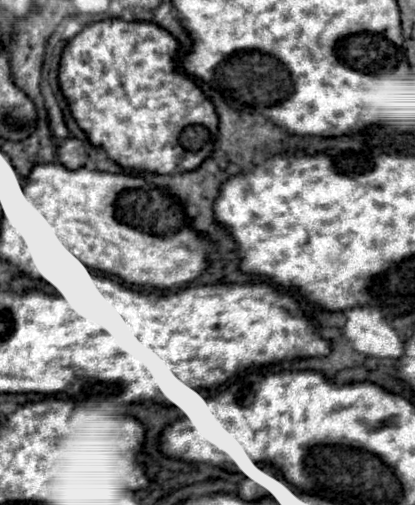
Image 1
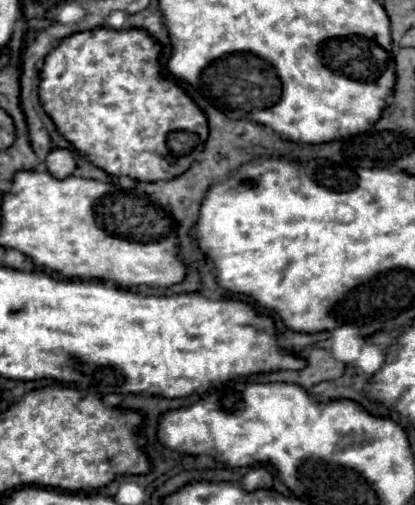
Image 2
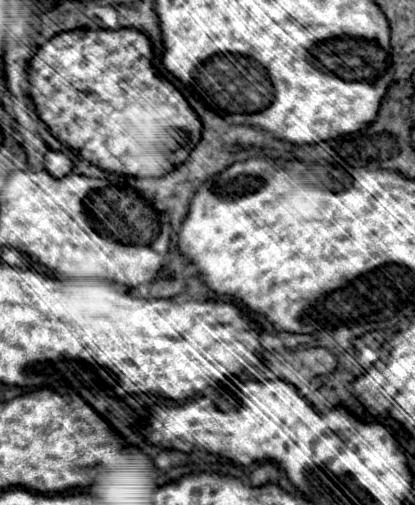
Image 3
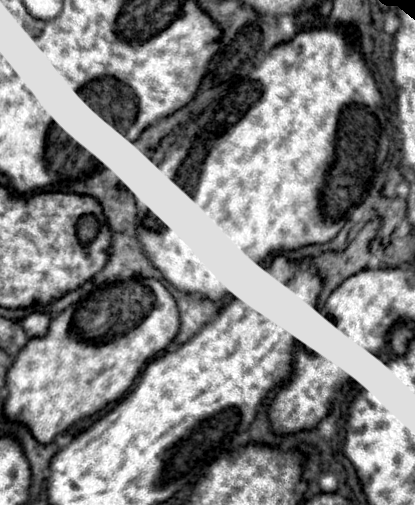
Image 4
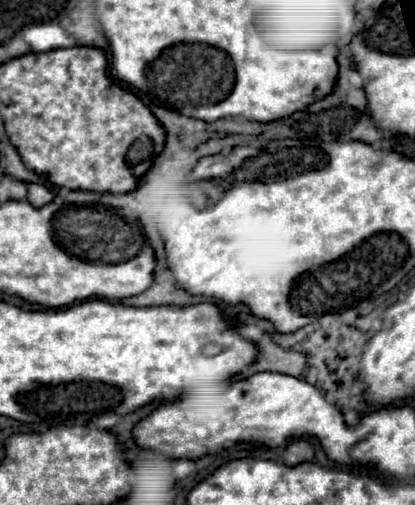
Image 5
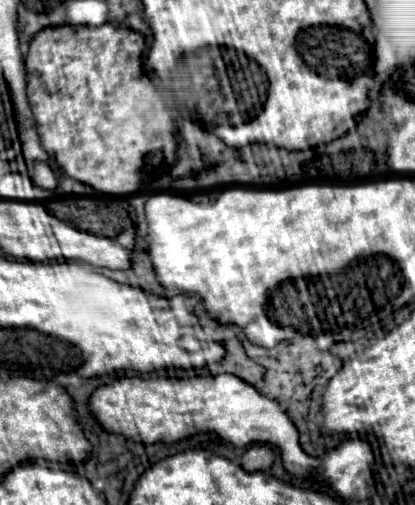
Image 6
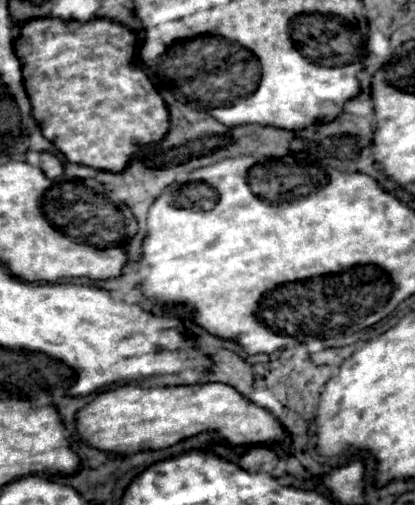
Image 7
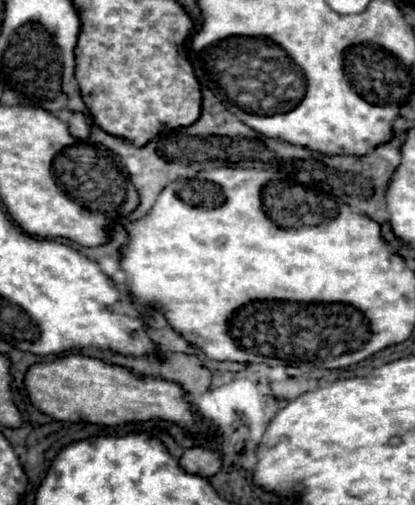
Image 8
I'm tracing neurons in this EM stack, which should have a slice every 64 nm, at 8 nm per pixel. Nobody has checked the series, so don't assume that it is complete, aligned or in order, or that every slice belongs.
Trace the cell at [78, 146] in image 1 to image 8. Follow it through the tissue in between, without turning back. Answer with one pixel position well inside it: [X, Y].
[78, 125]

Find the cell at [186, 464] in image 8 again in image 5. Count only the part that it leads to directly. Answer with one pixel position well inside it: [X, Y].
[300, 451]

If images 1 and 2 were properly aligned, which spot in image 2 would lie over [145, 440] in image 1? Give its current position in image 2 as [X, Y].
[157, 428]

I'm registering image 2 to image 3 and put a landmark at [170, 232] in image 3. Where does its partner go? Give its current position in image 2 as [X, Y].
[172, 232]

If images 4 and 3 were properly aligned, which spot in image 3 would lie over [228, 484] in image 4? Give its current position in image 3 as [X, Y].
[33, 420]

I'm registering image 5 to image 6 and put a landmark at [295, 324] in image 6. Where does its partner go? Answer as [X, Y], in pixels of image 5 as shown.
[309, 311]

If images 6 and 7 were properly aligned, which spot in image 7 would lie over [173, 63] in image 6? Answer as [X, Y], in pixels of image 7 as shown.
[171, 57]

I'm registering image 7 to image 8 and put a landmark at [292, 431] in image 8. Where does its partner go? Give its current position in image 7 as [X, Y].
[338, 401]

